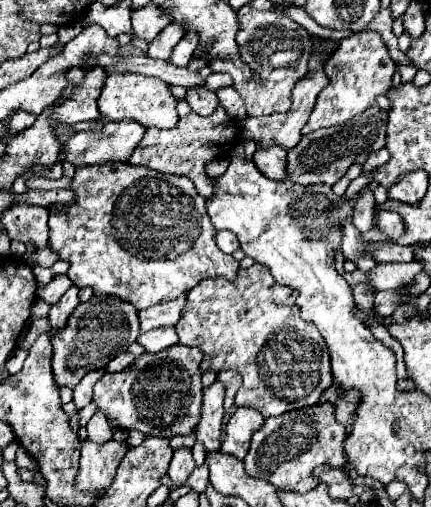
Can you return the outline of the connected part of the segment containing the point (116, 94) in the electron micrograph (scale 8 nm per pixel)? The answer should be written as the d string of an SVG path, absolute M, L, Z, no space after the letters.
M110 73L108 83L104 83L104 91L98 99L100 113L108 121L132 119L144 127L158 127L158 129L174 129L178 123L176 111L178 99L170 93L168 83L160 83L160 79L152 79L140 73Z

